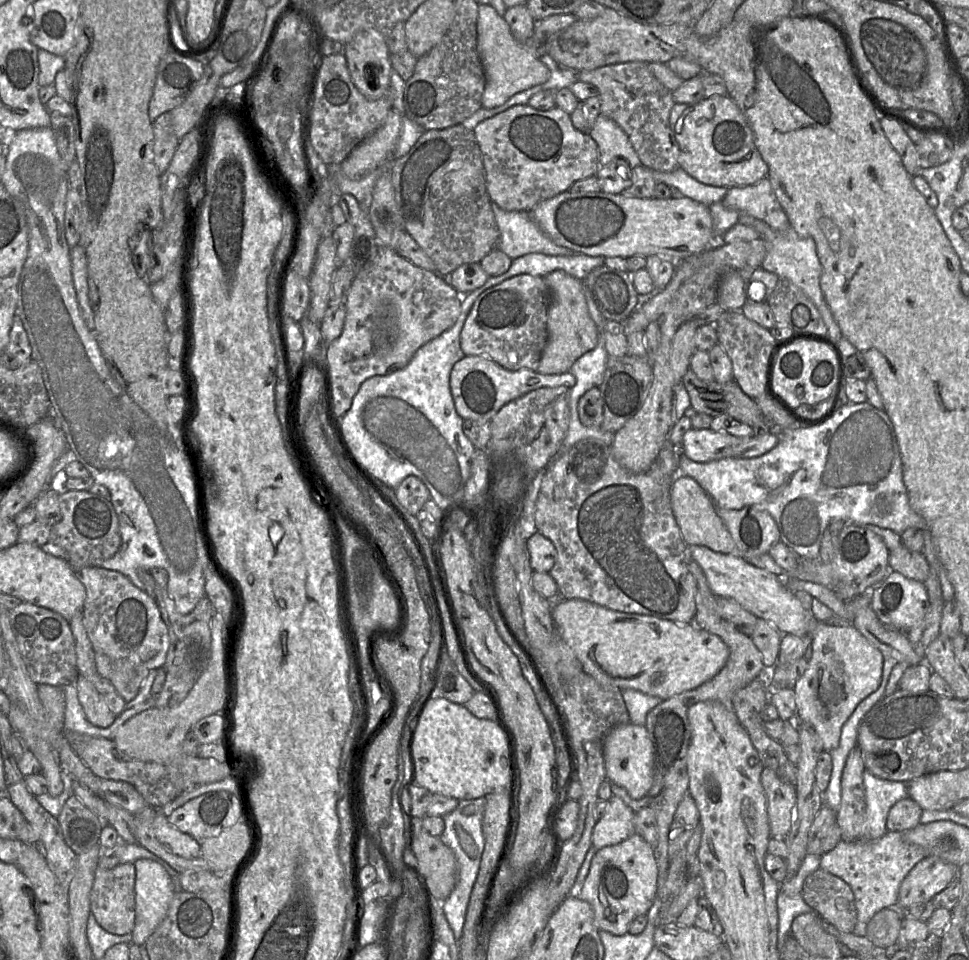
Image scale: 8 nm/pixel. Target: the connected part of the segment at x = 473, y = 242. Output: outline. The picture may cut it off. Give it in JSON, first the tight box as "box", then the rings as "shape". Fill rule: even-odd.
{"box":[391,124,499,277],"shape":[[[461,124],[427,130],[408,153],[391,163],[391,178],[395,201],[407,232],[434,262],[437,273],[448,277],[464,264],[480,263],[492,250],[497,249],[499,229],[486,190],[482,153],[474,131]]]}

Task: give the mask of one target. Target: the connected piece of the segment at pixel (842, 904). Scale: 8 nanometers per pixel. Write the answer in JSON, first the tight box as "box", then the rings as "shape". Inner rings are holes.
{"box":[801,868,857,932],"shape":[[[819,868],[805,879],[801,895],[823,920],[841,932],[853,932],[857,922],[855,899],[844,880]]]}

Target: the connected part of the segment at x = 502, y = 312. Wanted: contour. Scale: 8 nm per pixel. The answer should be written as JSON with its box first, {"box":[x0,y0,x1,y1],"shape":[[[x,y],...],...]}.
{"box":[461,275,549,371],"shape":[[[516,275],[484,291],[475,301],[461,332],[461,349],[466,356],[491,359],[501,367],[537,371],[548,341],[549,291],[543,277]]]}

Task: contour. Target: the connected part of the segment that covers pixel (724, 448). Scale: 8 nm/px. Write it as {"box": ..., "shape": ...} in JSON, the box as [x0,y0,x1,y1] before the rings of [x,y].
{"box":[682,428,779,462],"shape":[[[710,428],[688,430],[682,440],[682,455],[695,462],[710,462],[723,458],[752,458],[761,456],[779,442],[776,433],[762,436],[736,437]]]}

